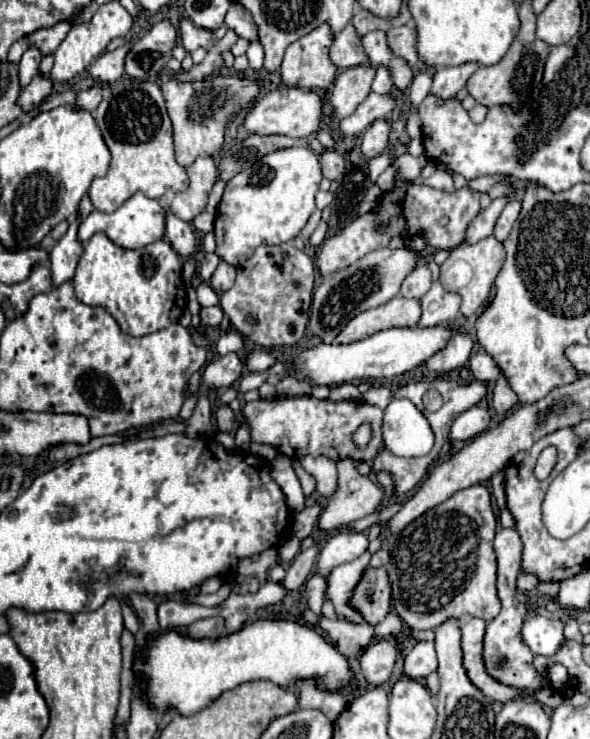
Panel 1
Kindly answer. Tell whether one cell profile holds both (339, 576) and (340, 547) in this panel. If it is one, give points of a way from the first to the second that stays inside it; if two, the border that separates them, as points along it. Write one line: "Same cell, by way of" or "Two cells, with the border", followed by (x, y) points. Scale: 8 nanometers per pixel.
Two cells, with the border (325, 578), (334, 567), (355, 561), (367, 551)

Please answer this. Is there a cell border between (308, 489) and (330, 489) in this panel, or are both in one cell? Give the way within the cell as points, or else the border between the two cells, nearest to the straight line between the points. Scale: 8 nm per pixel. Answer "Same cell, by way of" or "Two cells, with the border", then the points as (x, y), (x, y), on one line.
Two cells, with the border (299, 460), (304, 470), (306, 470), (310, 475), (312, 475), (312, 477), (314, 477), (314, 479), (316, 479), (315, 493)

